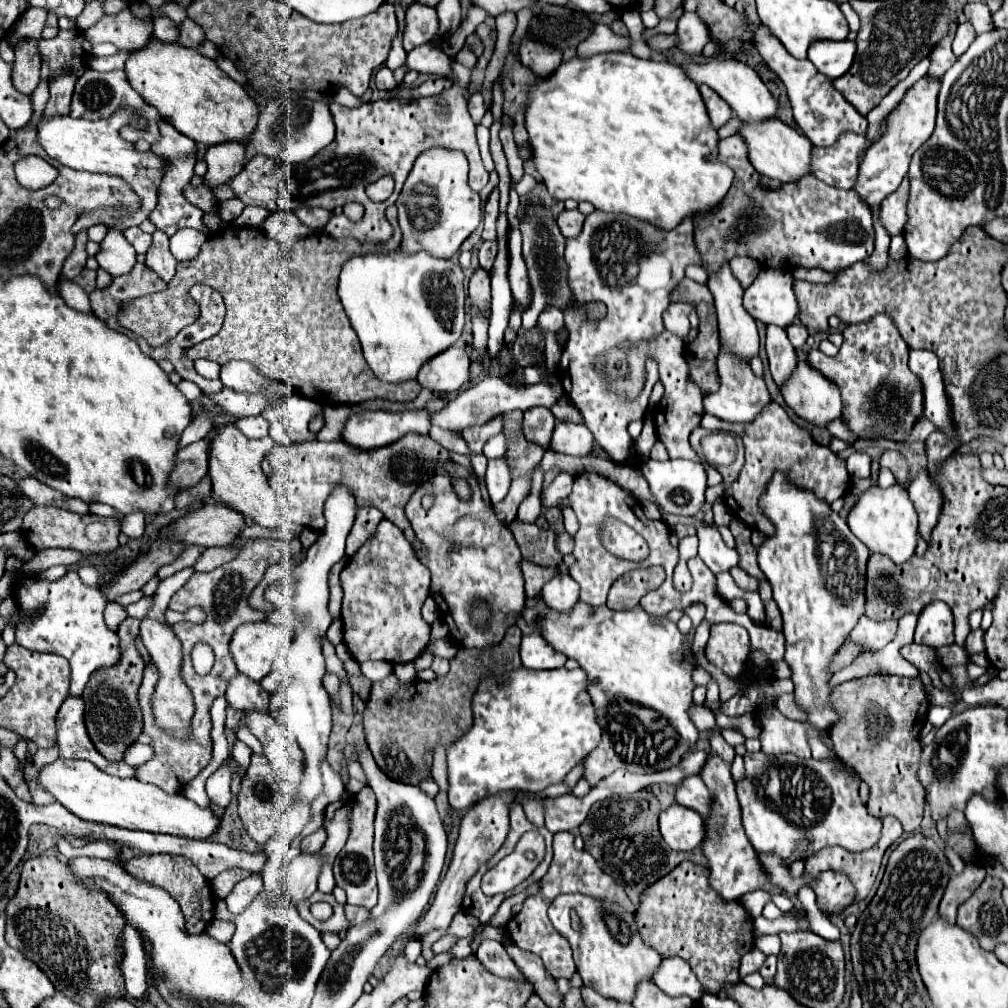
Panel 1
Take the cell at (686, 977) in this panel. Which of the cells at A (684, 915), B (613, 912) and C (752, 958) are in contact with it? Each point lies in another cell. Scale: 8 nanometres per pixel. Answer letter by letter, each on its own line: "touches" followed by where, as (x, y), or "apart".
A: touches (689, 967)
B: touches (655, 968)
C: apart

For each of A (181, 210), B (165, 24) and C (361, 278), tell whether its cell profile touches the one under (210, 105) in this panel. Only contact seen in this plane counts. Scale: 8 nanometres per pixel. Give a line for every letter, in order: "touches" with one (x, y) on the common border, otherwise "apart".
A: touches (180, 131)
B: touches (163, 40)
C: apart

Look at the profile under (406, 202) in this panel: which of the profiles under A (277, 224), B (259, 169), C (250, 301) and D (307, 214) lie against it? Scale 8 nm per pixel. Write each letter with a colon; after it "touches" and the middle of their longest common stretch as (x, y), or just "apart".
A: apart
B: touches (446, 148)
C: touches (399, 224)
D: apart

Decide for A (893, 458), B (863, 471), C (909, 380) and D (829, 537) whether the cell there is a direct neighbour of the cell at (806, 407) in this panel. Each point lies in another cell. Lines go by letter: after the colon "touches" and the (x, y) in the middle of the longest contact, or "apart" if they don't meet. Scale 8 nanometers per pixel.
A: apart
B: apart
C: touches (827, 379)
D: apart

